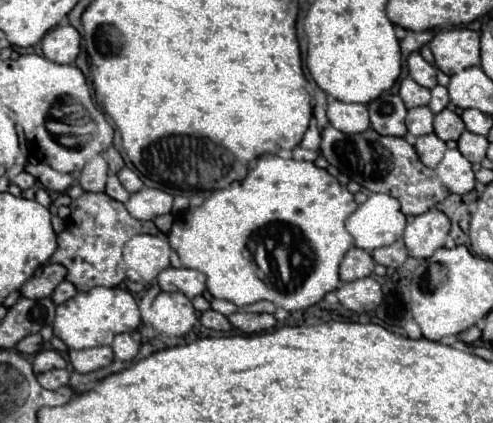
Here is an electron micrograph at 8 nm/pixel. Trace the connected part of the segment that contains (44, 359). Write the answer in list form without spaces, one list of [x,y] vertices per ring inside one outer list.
[[[42,350],[32,360],[32,368],[34,368],[36,376],[50,370],[50,368],[64,368],[64,366],[66,366],[66,360],[56,350]]]

